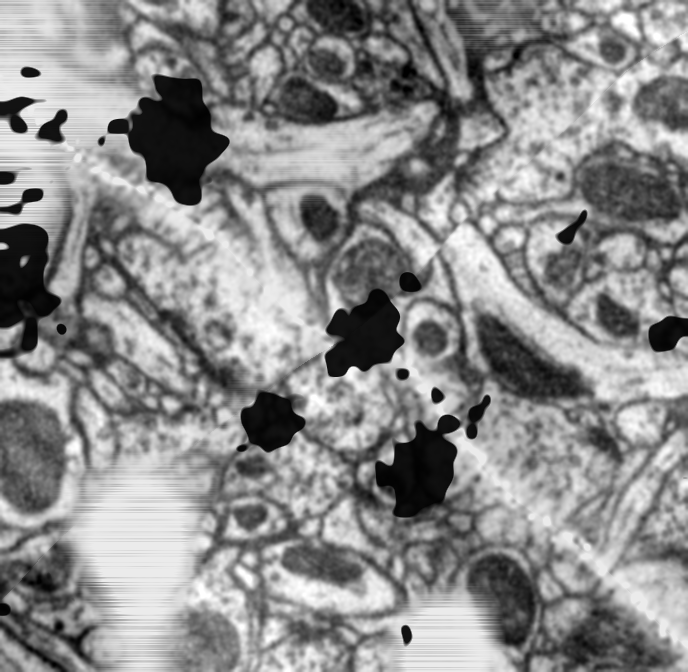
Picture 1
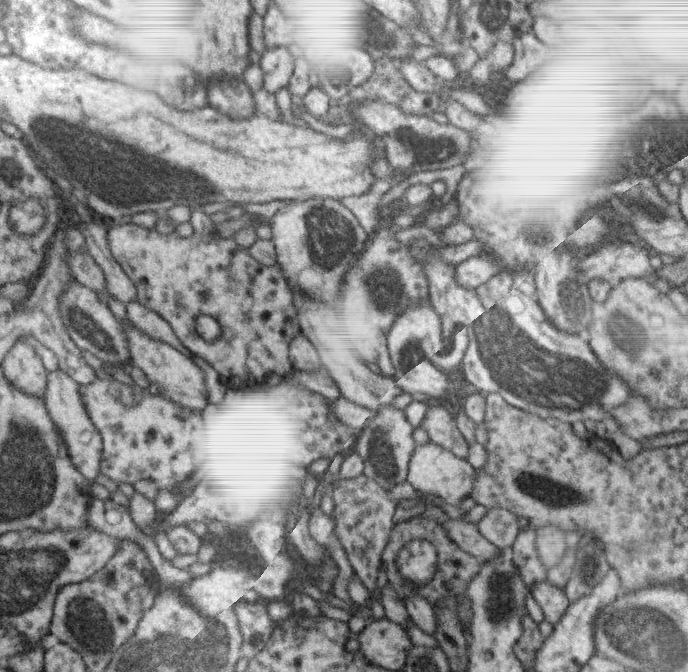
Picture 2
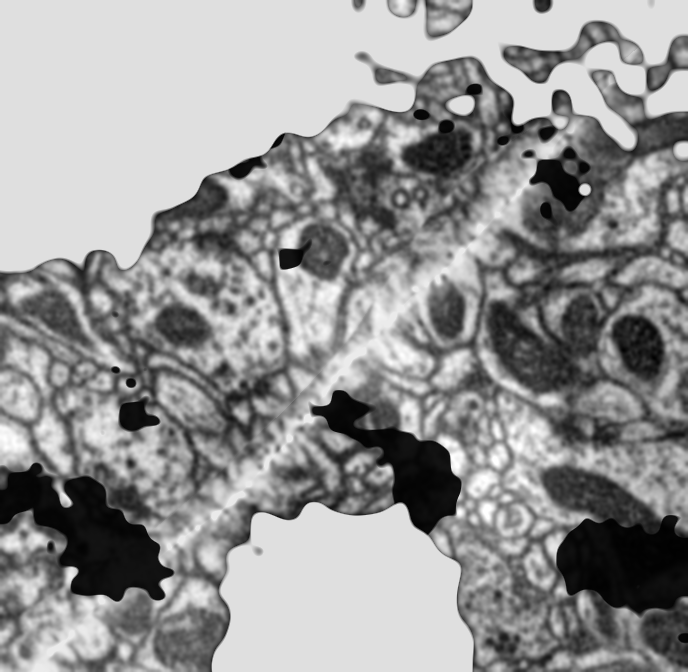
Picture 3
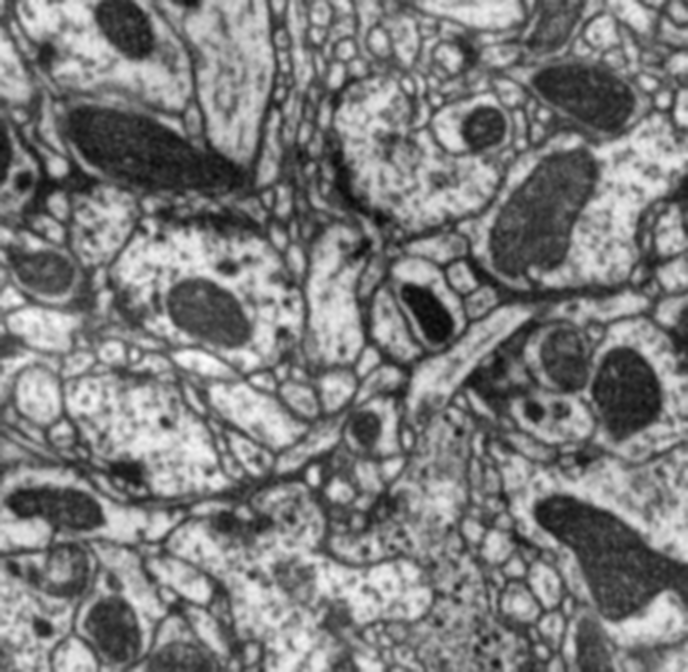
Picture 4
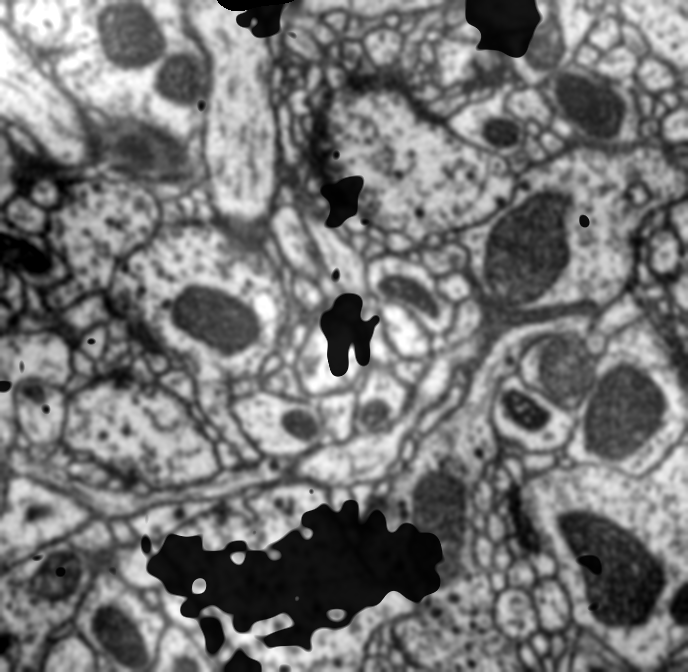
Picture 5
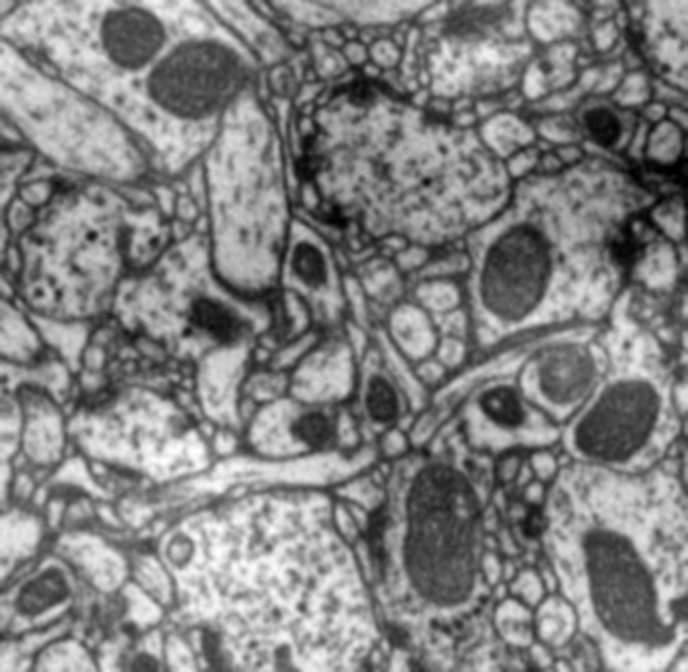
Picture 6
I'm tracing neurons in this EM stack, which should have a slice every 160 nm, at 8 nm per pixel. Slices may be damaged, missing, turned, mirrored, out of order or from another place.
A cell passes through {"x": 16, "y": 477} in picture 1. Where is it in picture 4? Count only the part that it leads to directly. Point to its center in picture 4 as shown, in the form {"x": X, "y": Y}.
{"x": 25, "y": 511}

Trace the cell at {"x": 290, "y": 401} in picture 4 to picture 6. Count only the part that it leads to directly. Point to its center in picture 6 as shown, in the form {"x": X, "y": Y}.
{"x": 265, "y": 387}

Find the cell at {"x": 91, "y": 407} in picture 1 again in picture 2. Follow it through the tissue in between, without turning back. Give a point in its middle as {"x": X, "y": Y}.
{"x": 64, "y": 402}

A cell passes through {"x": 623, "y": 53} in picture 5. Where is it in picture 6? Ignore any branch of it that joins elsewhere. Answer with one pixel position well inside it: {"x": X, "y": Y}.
{"x": 591, "y": 82}

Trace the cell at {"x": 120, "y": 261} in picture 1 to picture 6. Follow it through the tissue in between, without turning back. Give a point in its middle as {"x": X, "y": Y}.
{"x": 180, "y": 302}

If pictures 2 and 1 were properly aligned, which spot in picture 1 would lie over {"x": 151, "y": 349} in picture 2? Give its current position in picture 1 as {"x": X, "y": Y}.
{"x": 159, "y": 355}

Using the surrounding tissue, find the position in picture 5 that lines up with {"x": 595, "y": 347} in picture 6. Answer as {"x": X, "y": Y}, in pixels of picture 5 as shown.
{"x": 595, "y": 347}

